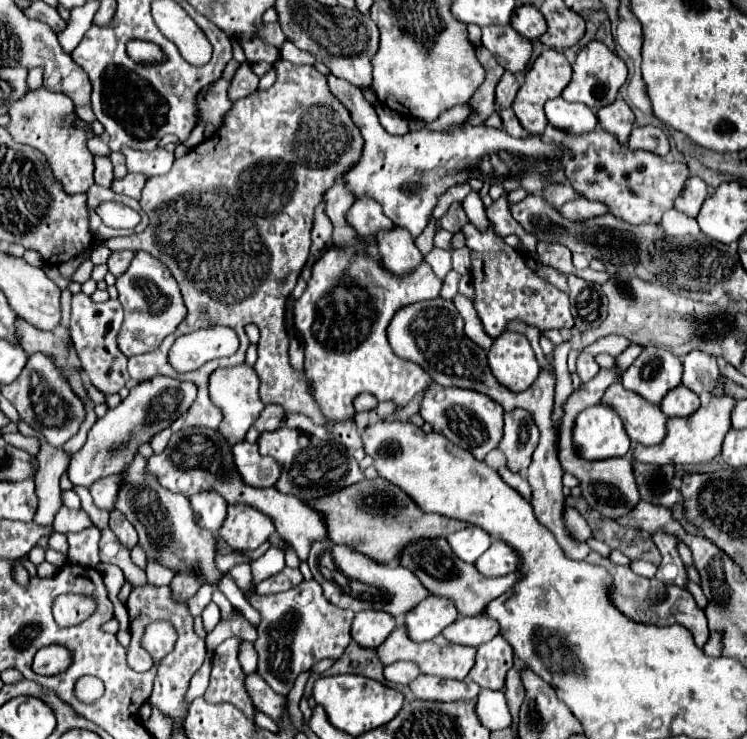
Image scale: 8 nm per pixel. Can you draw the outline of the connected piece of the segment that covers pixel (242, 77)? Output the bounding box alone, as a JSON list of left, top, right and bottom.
[229,62,255,102]

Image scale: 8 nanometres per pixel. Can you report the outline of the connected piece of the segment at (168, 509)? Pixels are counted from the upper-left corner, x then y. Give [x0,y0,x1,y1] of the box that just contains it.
[115,454,225,586]

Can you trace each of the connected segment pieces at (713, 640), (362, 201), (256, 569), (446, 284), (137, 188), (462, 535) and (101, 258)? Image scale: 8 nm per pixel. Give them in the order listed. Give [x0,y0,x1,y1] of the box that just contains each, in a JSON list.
[[703,630,723,658],[347,198,395,236],[251,548,285,586],[440,270,460,300],[111,174,147,200],[449,526,491,562],[91,244,111,264]]

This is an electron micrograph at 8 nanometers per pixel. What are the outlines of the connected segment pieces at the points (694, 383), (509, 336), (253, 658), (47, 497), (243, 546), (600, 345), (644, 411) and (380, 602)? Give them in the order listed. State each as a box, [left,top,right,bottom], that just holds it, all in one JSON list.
[[683,350,719,394],[487,332,539,392],[239,640,257,674],[33,436,67,526],[219,506,273,550],[585,336,631,356],[601,382,667,446],[309,542,431,618]]

